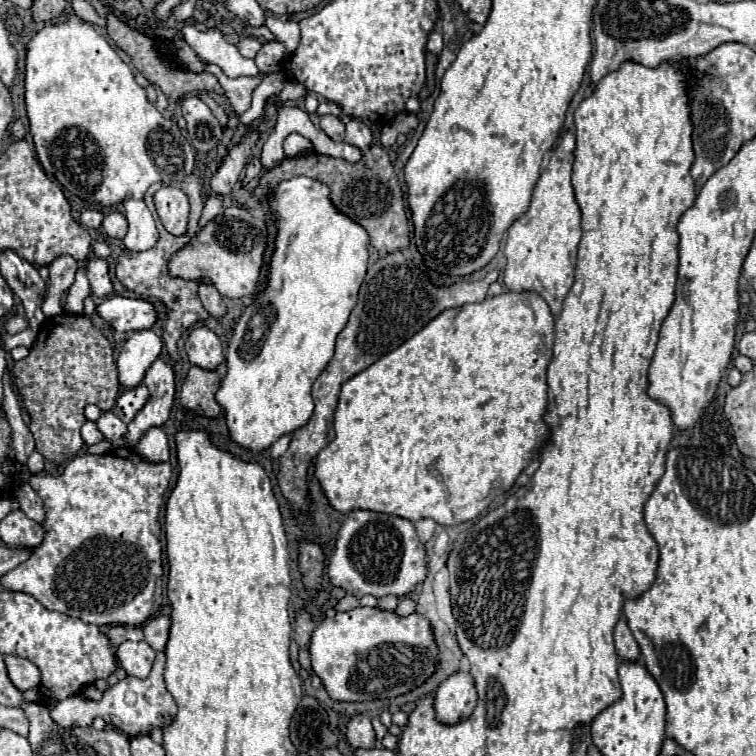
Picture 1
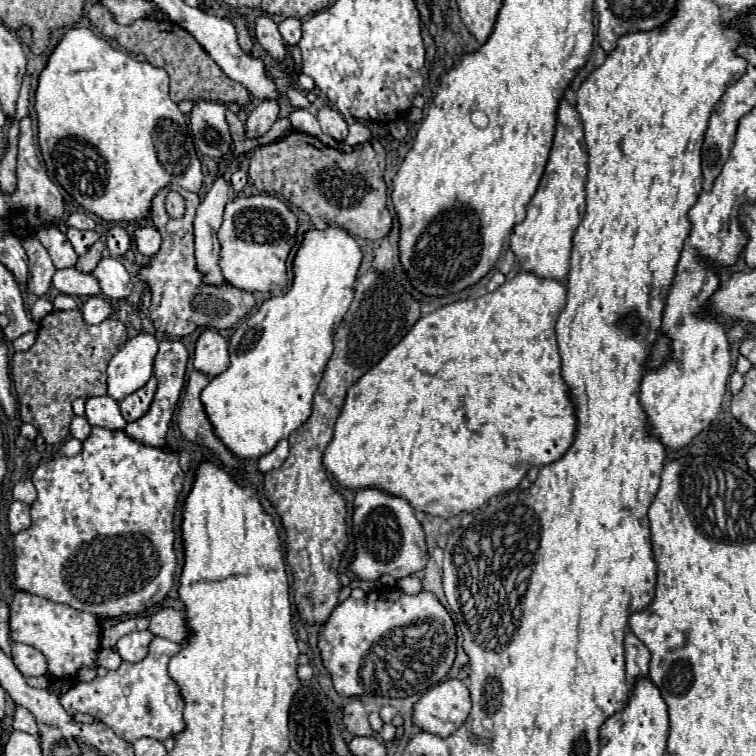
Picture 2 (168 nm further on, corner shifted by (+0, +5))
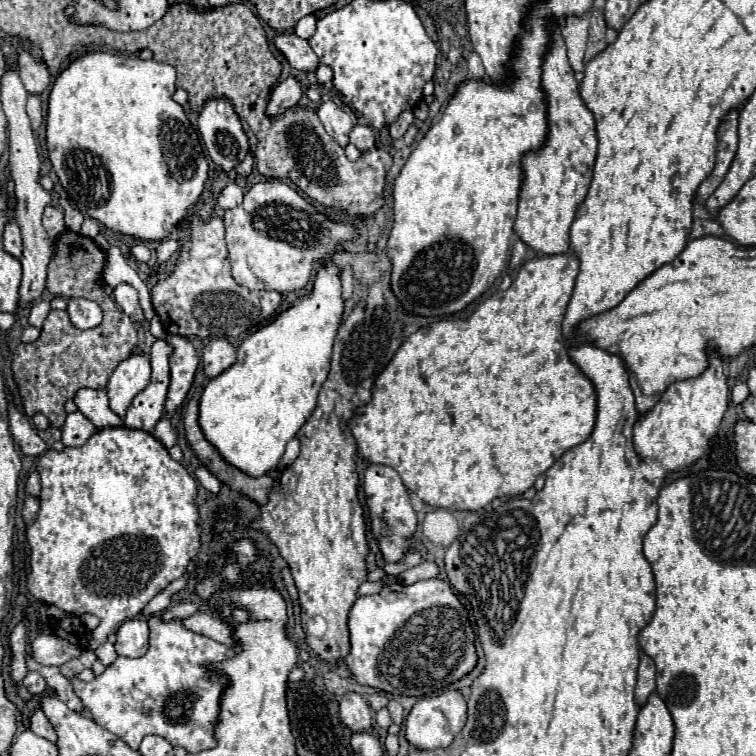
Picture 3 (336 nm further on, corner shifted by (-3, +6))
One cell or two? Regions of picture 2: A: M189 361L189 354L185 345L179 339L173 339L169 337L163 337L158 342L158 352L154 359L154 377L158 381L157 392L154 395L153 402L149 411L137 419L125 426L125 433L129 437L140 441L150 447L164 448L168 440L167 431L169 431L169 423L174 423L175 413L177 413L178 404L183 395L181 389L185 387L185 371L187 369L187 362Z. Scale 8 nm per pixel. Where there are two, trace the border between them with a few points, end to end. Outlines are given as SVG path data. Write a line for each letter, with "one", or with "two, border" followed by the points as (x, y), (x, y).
A: one

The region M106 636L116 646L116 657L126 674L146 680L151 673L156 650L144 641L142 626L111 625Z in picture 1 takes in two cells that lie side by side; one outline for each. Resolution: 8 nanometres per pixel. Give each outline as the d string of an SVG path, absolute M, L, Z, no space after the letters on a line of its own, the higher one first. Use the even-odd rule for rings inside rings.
M111 625L106 636L116 647L126 641L144 641L142 626Z
M126 641L116 647L116 657L127 675L146 680L155 661L156 650L145 641Z

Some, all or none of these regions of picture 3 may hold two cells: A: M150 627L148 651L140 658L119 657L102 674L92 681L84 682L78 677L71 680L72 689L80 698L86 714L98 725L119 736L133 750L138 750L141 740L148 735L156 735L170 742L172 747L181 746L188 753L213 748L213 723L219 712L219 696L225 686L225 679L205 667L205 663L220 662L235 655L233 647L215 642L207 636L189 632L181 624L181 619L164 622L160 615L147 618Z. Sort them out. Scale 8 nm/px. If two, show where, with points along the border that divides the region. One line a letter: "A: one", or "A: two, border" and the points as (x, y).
A: one

